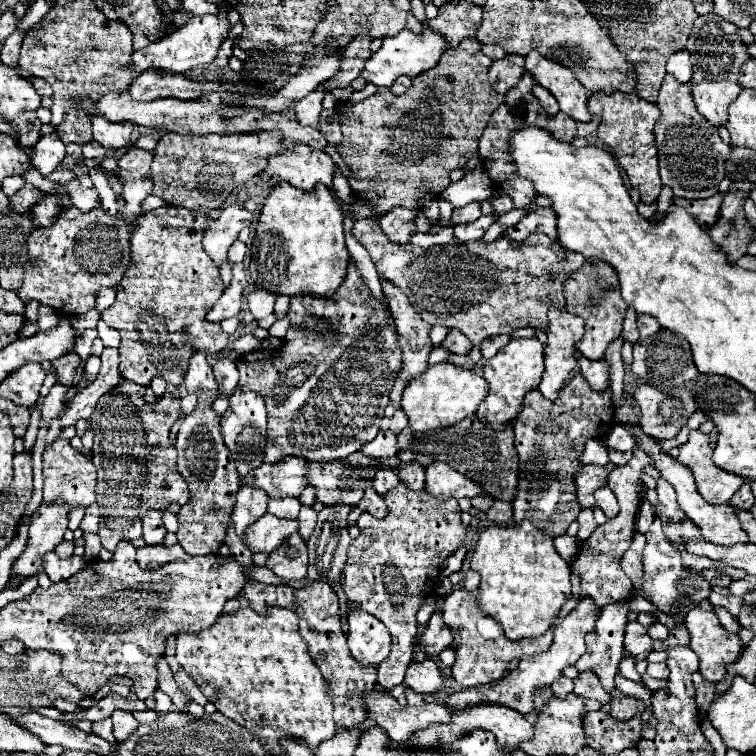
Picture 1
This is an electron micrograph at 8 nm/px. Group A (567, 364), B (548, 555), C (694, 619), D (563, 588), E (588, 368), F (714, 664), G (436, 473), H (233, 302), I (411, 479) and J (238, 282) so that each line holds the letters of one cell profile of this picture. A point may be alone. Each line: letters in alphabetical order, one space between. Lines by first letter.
A
B D
C F
E
G
H J
I

